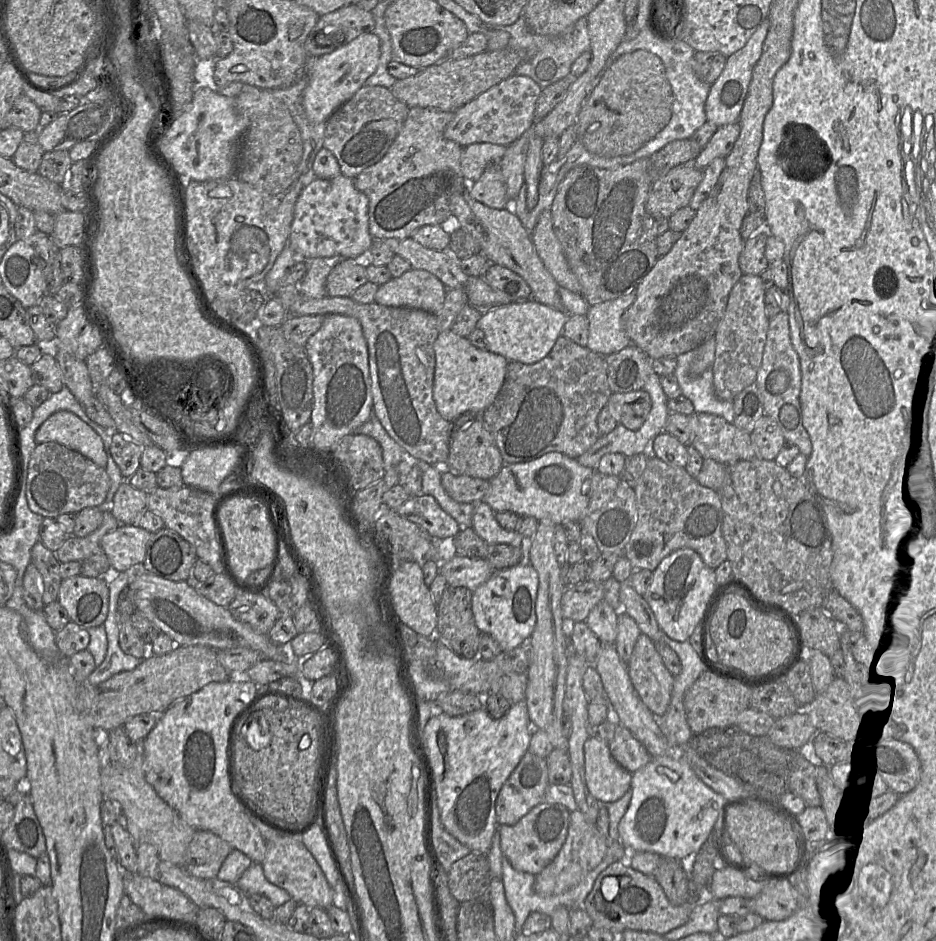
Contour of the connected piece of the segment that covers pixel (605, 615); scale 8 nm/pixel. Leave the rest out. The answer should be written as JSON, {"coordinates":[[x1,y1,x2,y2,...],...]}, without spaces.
{"coordinates":[[603,599,592,608,585,620,601,644,615,644,618,612]]}

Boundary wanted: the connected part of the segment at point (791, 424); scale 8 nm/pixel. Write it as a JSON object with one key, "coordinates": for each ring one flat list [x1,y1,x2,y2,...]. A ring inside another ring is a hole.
{"coordinates":[[781,311,769,319,766,343,761,366,757,372,756,384,763,405,763,415,772,418,777,423,787,443,797,446,800,453,809,458,812,452,812,443,802,422,800,360,790,339,789,316,786,312]]}

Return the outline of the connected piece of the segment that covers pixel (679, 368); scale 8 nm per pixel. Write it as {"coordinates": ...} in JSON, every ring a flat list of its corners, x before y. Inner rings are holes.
{"coordinates":[[695,349,676,357,677,365,673,375,677,379,682,395,692,402,695,413,721,416,727,422,733,423,734,403,716,397,712,368,707,369,696,379,691,379,688,376,688,368,694,356]]}

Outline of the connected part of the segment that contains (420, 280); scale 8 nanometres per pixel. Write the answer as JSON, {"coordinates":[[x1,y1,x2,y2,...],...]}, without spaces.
{"coordinates":[[411,268,378,287,375,302,391,307,406,307,437,314,445,301,447,288,432,273]]}

